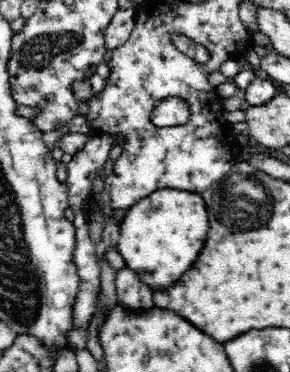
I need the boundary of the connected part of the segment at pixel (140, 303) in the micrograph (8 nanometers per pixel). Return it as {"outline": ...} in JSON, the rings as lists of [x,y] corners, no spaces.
{"outline":[[[128,266],[116,270],[116,301],[129,311],[146,311],[155,306],[152,290]]]}

